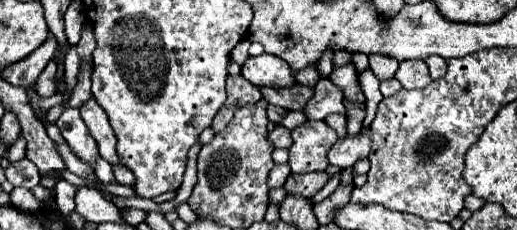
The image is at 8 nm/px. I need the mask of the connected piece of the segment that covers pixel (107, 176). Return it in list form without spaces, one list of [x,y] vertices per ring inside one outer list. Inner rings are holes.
[[[99,157],[99,165],[97,165],[97,169],[95,169],[95,175],[97,175],[97,179],[103,181],[103,183],[115,183],[111,165],[109,165],[107,161],[103,161],[101,157]]]

